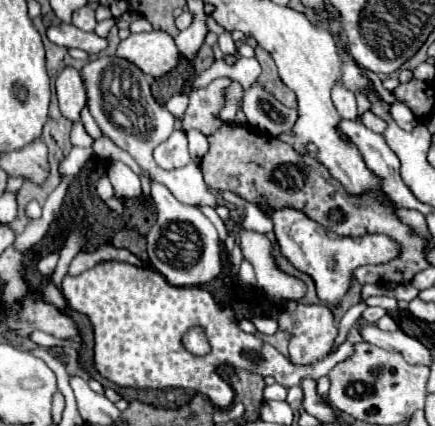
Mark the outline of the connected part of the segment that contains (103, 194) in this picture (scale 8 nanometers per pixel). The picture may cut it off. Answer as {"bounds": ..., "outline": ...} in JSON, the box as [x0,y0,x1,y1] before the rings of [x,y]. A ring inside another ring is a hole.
{"bounds":[95,176,113,200],"outline":[[[103,176],[103,178],[97,182],[95,192],[97,192],[97,196],[99,196],[101,200],[107,200],[107,198],[113,196],[113,188],[111,188],[111,182],[109,182],[107,176]]]}

